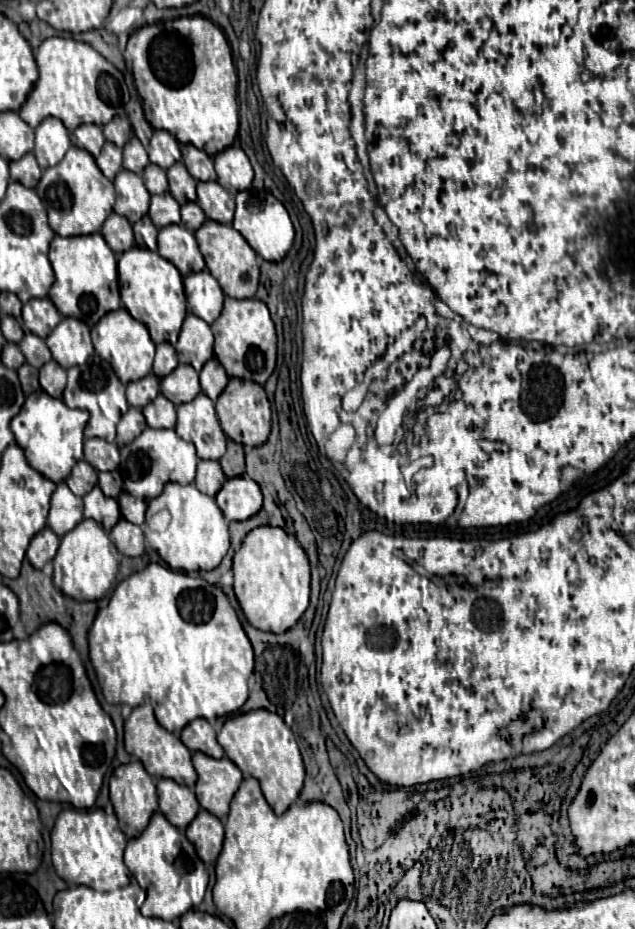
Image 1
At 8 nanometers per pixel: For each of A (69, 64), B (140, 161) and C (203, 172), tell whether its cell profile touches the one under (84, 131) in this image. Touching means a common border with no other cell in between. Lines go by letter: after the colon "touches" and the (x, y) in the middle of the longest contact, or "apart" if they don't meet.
A: touches (86, 123)
B: apart
C: apart

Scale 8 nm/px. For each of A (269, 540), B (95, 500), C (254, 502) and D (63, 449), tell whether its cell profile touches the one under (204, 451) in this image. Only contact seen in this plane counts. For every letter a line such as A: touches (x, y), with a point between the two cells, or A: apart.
A: apart
B: apart
C: apart
D: apart

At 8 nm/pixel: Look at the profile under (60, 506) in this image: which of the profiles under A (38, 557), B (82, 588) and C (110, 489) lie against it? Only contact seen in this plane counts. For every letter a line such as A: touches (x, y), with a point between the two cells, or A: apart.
A: touches (53, 530)
B: touches (72, 529)
C: apart

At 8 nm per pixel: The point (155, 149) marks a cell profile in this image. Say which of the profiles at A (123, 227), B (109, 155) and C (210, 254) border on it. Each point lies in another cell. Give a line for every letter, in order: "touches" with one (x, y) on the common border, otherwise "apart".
A: apart
B: apart
C: apart

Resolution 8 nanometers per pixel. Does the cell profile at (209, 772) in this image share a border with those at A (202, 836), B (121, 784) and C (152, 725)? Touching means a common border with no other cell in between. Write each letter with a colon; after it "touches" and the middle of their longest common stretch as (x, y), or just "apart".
A: touches (213, 815)
B: apart
C: touches (195, 770)

